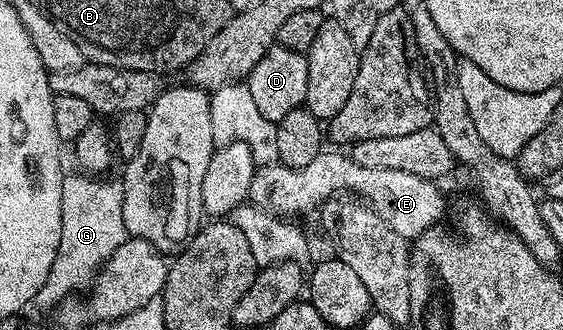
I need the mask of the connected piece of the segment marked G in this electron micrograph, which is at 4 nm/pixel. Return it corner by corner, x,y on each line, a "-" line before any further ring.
76,171
71,177
63,176
60,247
56,247
56,259
52,259
52,271
48,271
44,287
34,296
35,306
50,311
71,295
85,290
98,276
103,263
128,240
121,180
100,180
104,179
93,179

